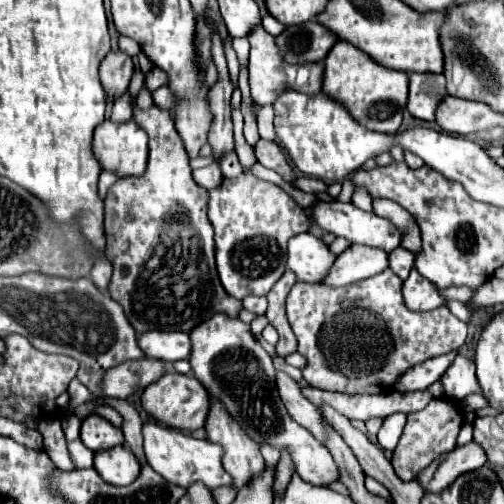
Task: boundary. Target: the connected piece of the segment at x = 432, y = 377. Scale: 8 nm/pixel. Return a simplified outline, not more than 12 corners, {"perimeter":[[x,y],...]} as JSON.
{"perimeter":[[458,351],[418,363],[406,371],[398,391],[428,389],[456,359]]}

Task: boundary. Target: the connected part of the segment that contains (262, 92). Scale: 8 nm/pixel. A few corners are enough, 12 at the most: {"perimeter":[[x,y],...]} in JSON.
{"perimeter":[[262,27],[250,37],[252,99],[268,105],[294,85],[274,37]]}

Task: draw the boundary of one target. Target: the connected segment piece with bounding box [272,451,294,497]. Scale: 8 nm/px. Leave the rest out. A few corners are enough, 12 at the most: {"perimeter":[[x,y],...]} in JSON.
{"perimeter":[[283,451],[274,473],[274,497],[284,493],[292,473],[290,455]]}

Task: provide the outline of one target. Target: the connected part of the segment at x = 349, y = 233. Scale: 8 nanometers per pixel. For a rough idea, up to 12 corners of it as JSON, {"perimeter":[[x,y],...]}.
{"perimeter":[[318,199],[312,219],[352,245],[400,245],[388,219],[354,203]]}

